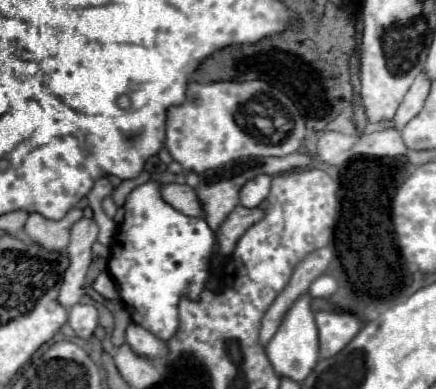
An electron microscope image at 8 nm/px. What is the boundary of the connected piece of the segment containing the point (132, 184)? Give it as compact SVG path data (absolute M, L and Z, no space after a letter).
M142 172L138 178L132 178L132 180L124 180L116 190L114 190L114 194L112 194L112 198L114 198L114 202L116 202L116 206L122 206L124 202L126 202L126 198L128 198L128 194L136 188L136 186L142 186L144 182L148 182L150 180L150 174L148 172Z

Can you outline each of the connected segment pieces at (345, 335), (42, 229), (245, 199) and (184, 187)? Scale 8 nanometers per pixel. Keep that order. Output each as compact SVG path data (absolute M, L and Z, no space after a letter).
M336 310L316 312L316 324L320 336L320 358L336 356L360 330L356 314Z
M72 208L70 214L66 214L66 218L58 220L58 222L50 222L48 218L42 218L40 214L30 214L28 222L24 226L24 232L36 246L40 246L48 252L62 252L62 250L66 250L66 246L70 242L72 224L78 222L80 218L82 218L80 208Z
M258 176L250 182L246 182L246 186L242 186L240 190L240 204L244 208L256 208L260 206L268 194L270 194L270 176Z
M166 184L162 188L162 198L166 198L166 202L174 210L178 210L186 216L196 216L196 218L204 216L202 202L200 202L198 194L194 192L194 188L190 188L188 184Z

